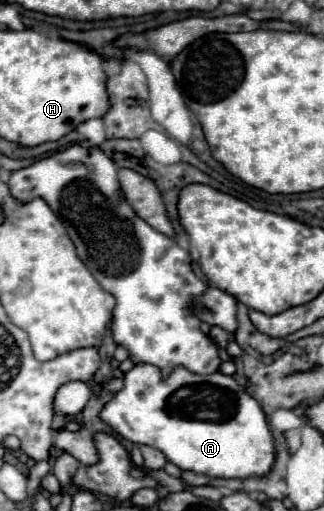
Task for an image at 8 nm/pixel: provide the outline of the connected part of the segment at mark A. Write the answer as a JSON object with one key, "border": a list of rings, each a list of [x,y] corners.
{"border":[[[136,363],[124,375],[124,387],[102,409],[100,417],[124,439],[160,449],[182,471],[208,477],[266,477],[274,465],[274,437],[262,403],[220,371],[210,375],[176,367],[168,377],[148,363]]]}

